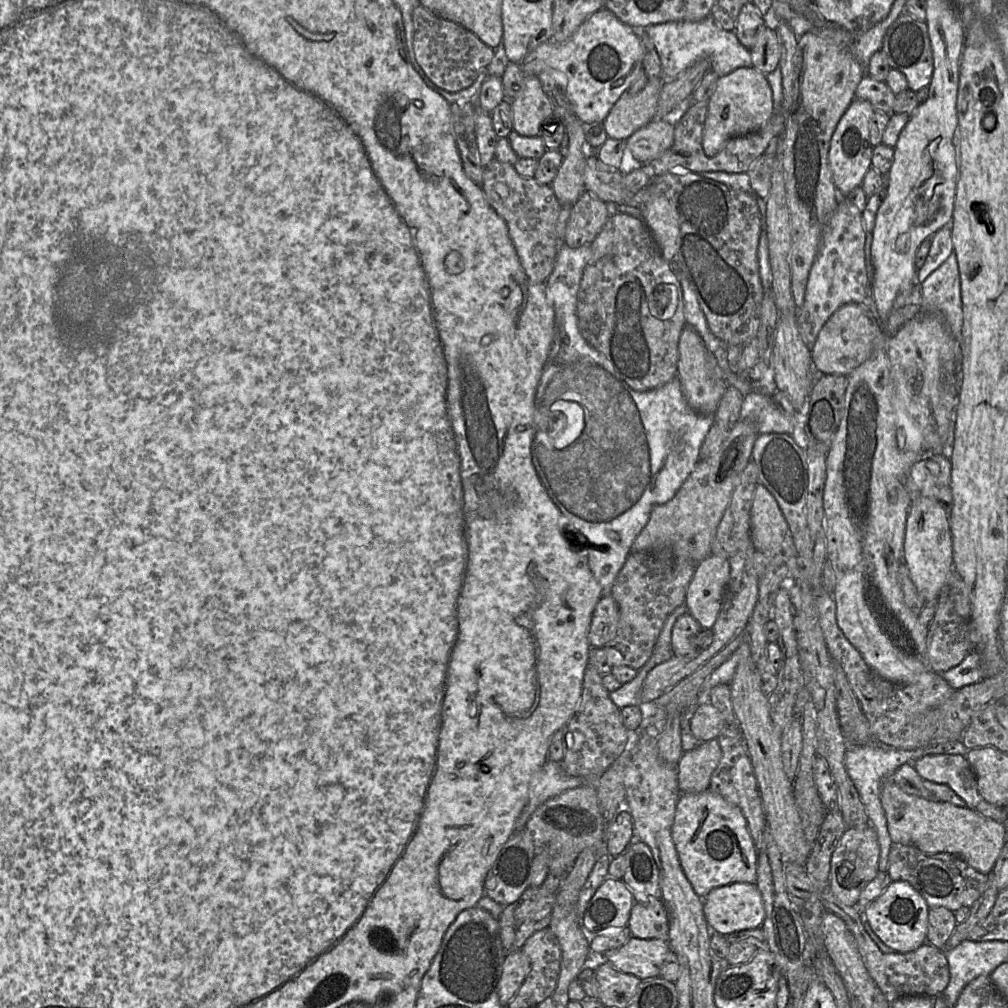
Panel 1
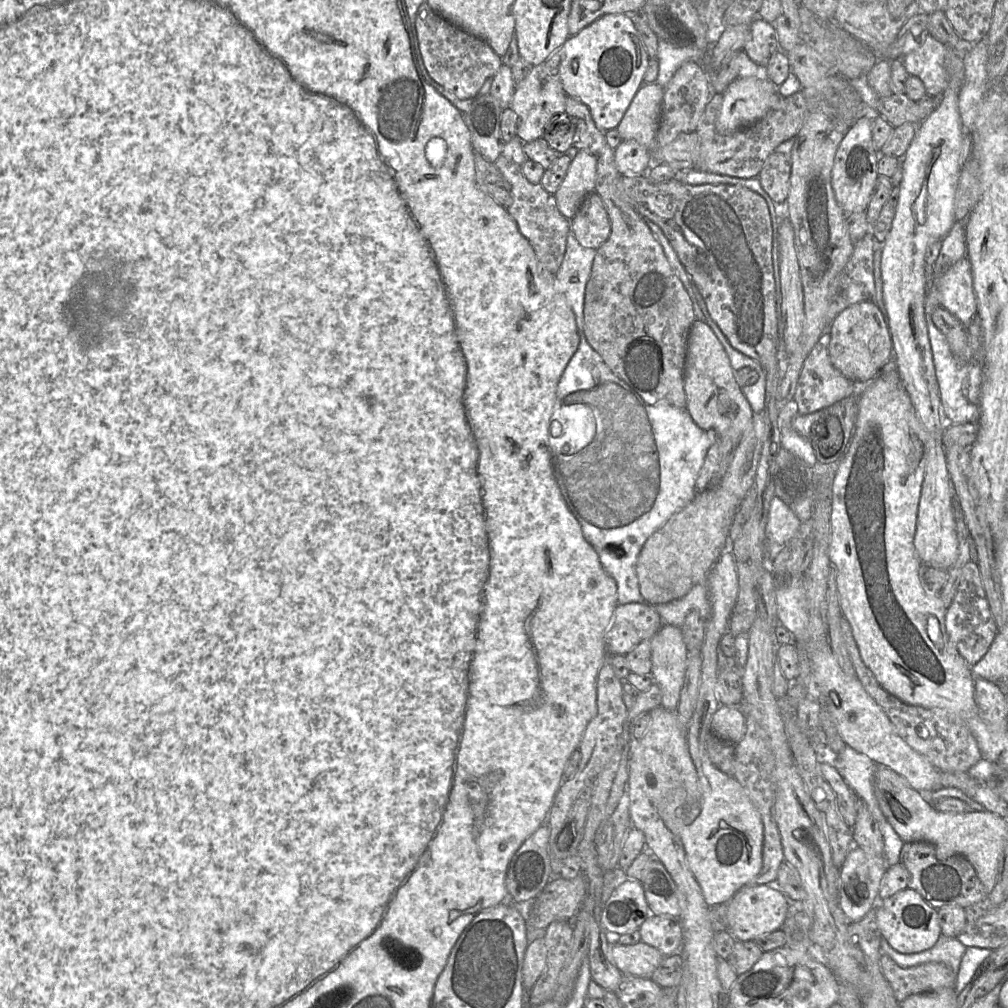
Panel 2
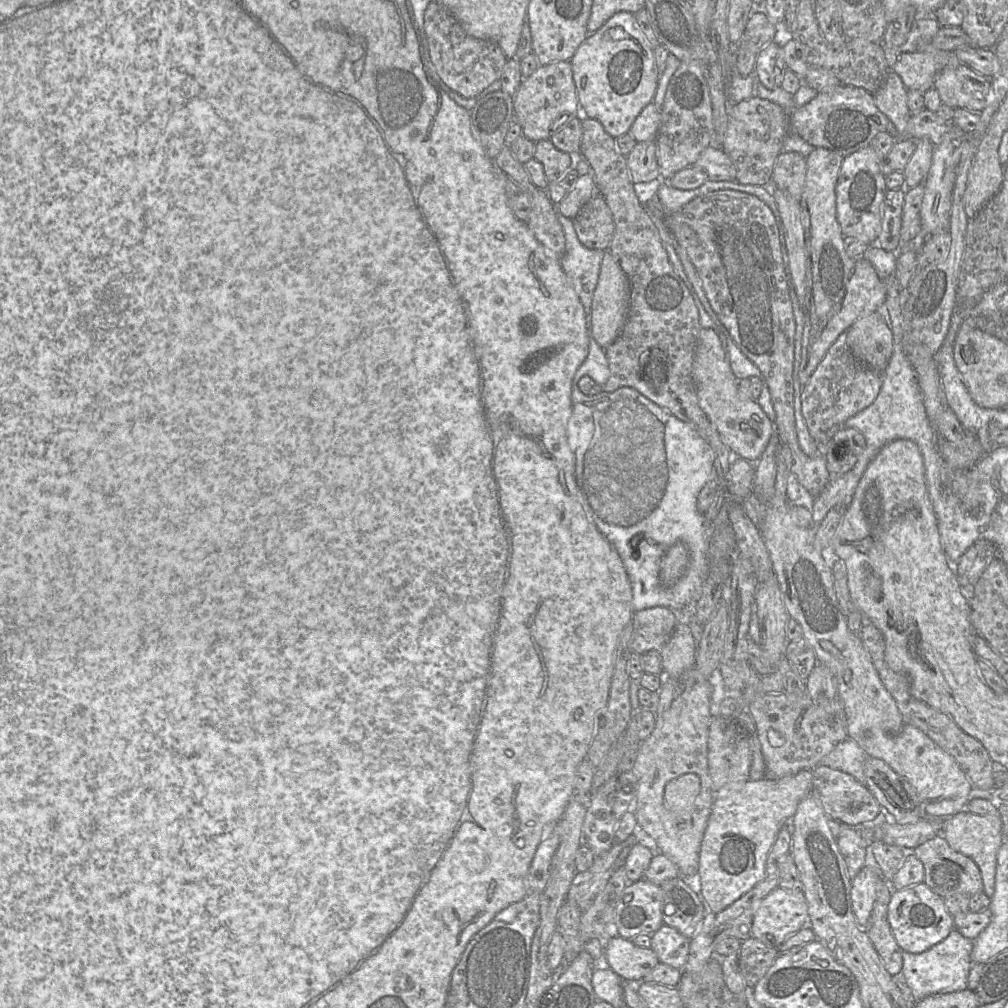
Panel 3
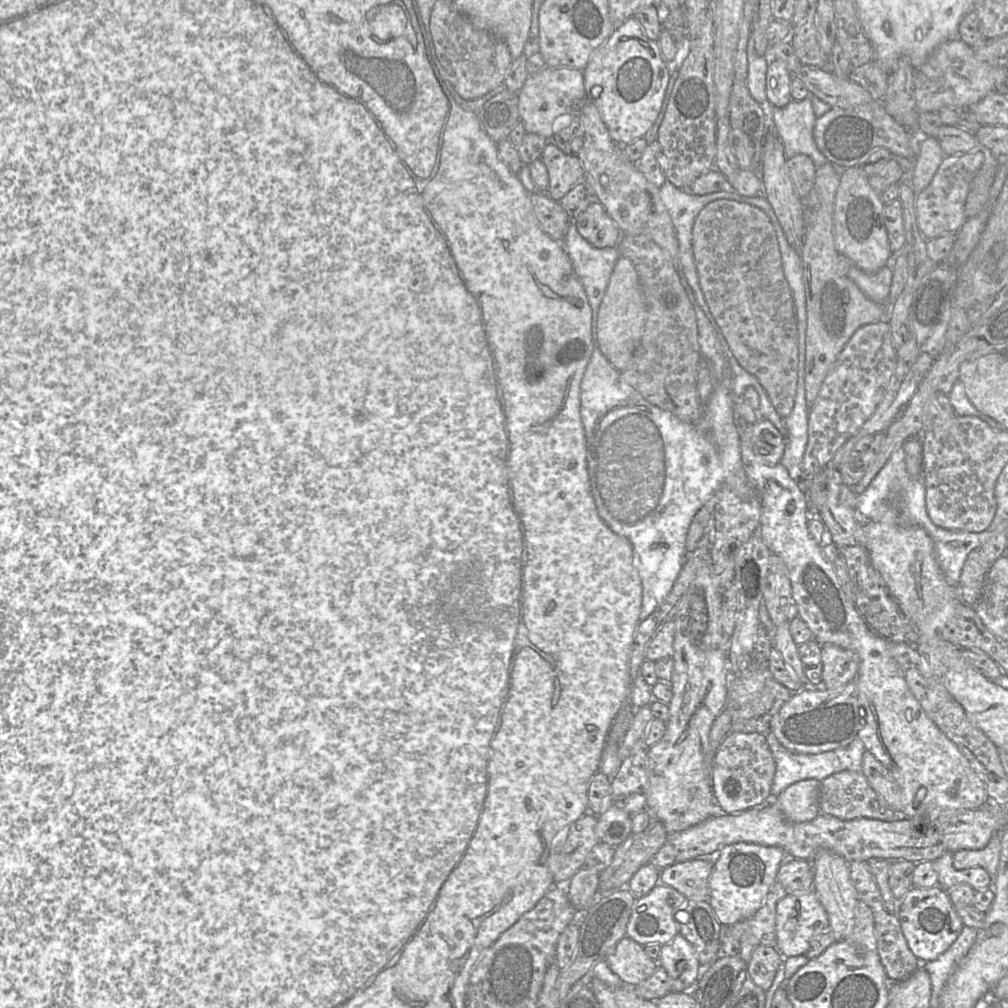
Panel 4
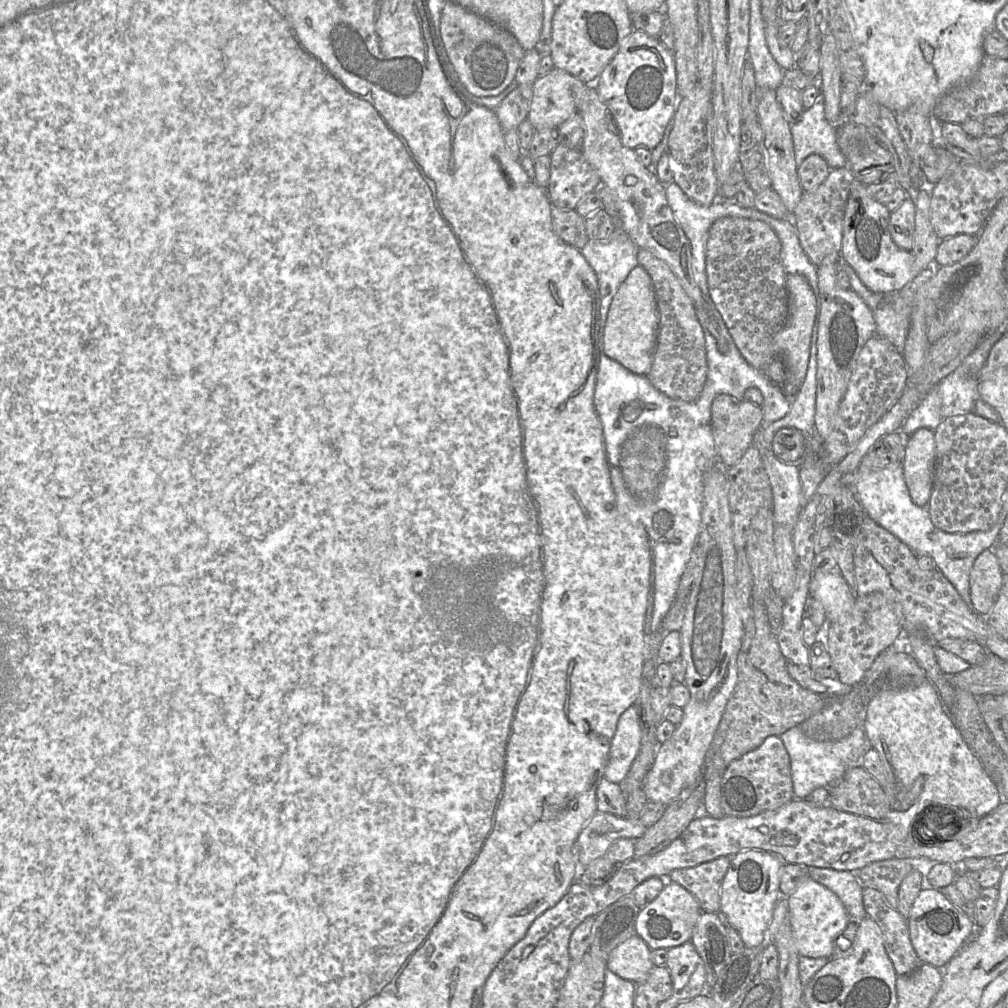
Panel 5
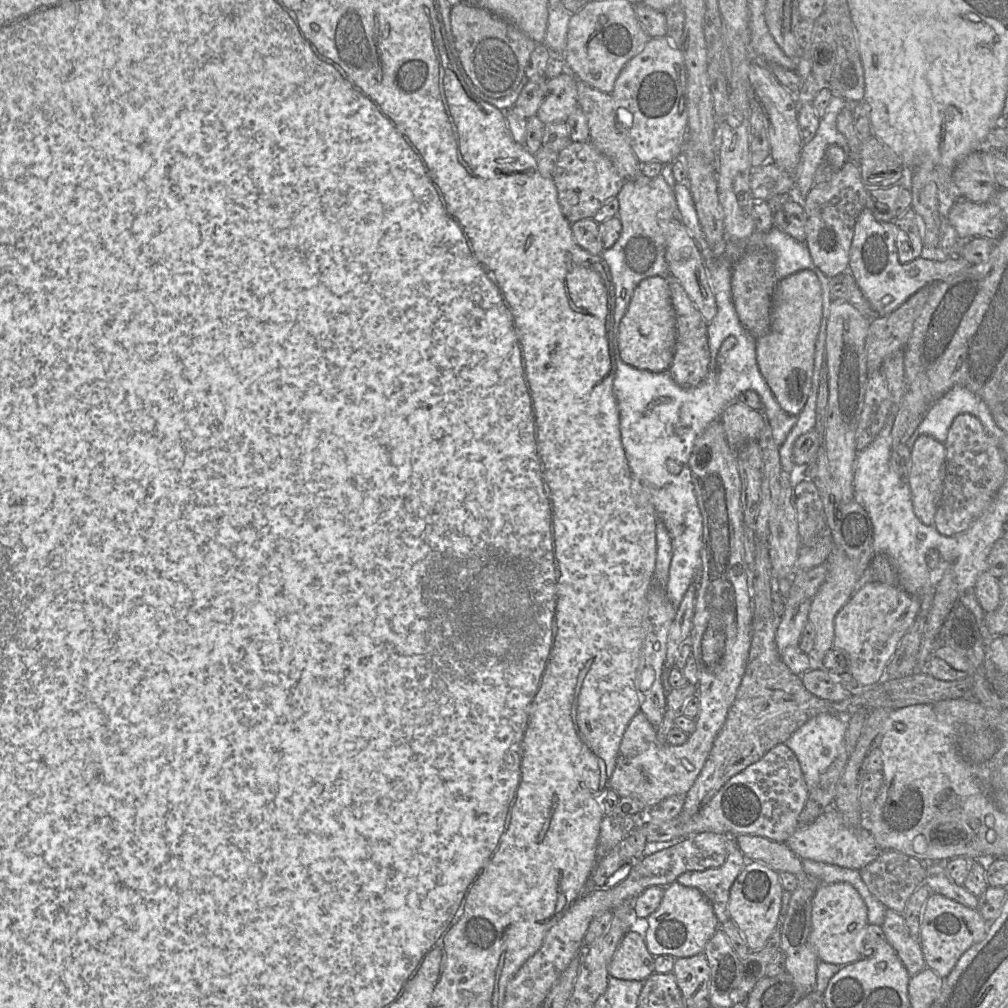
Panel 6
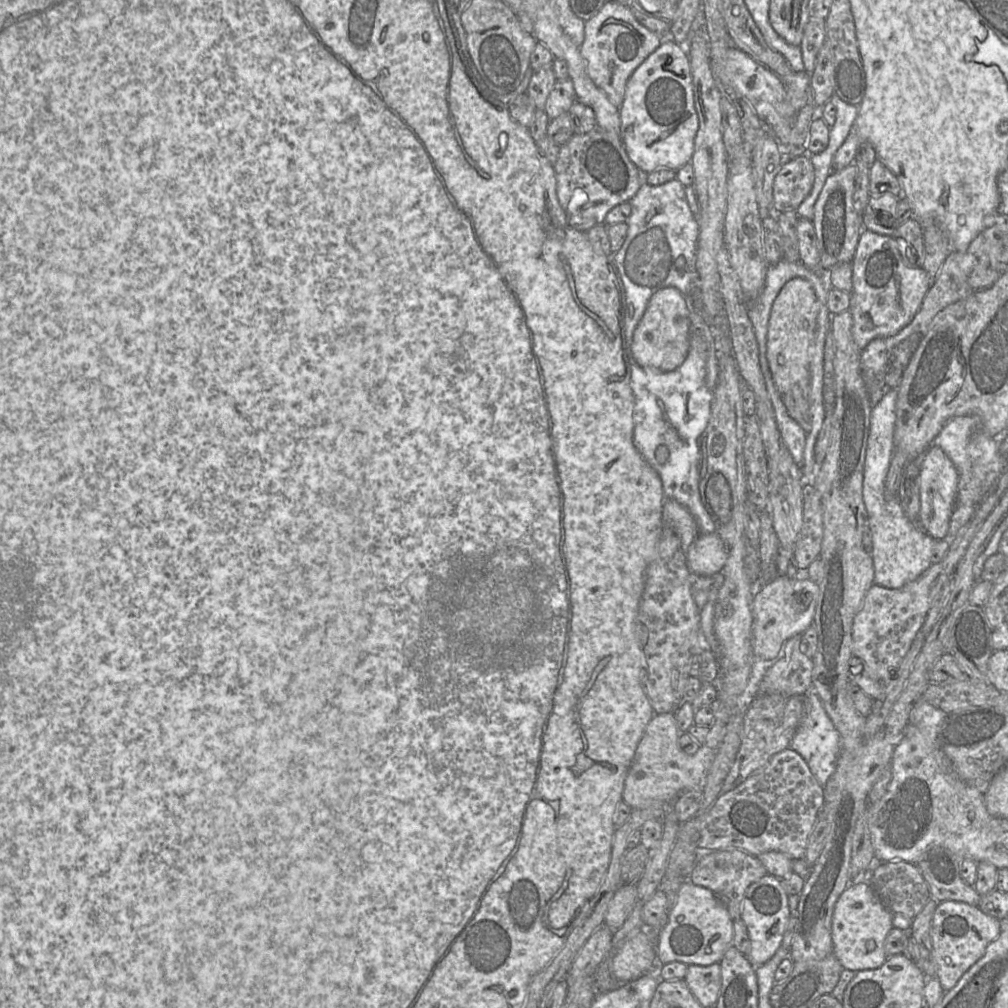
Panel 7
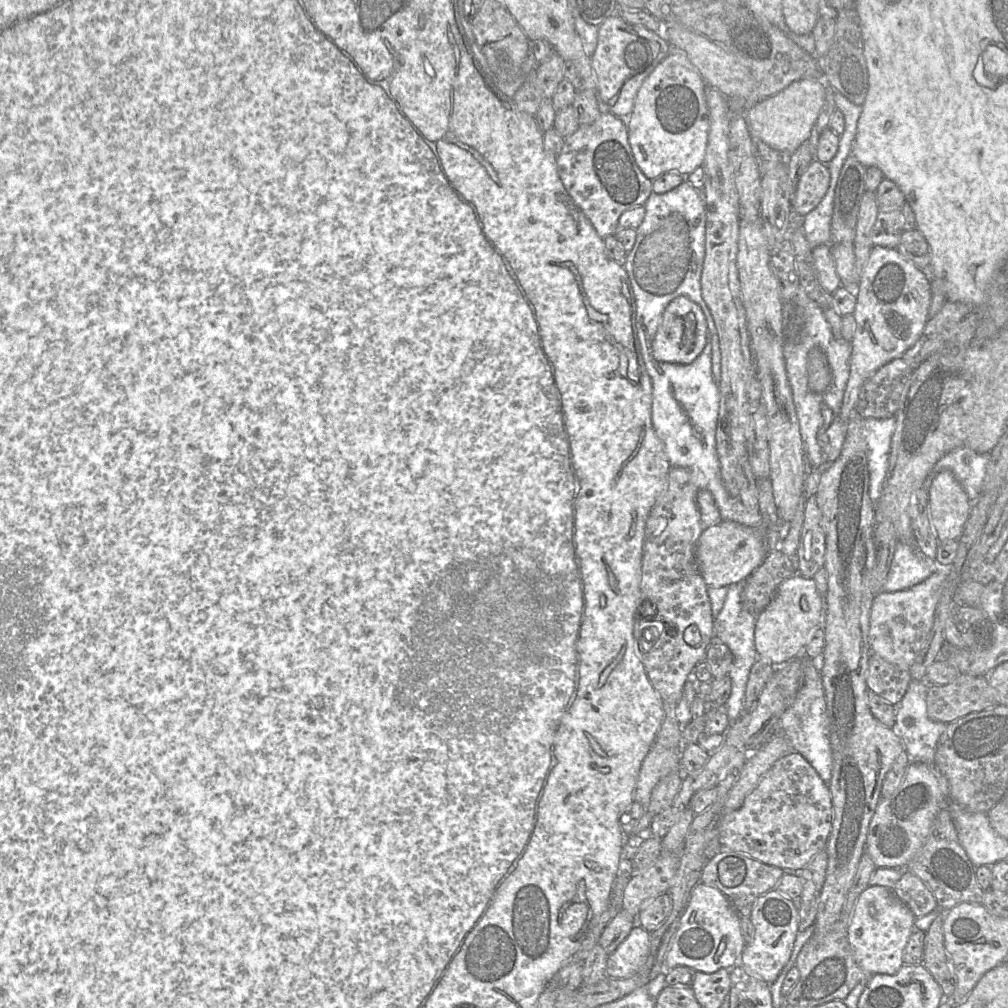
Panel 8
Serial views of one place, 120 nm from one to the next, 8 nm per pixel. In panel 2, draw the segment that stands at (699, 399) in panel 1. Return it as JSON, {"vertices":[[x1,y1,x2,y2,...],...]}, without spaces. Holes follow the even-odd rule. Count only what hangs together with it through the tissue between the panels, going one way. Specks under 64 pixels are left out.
{"vertices":[[697,319,693,322,687,338,684,388,686,393,686,411,692,420,702,429,711,432,711,434,736,436,738,443,741,435,751,425,755,412,735,378,735,370,731,366,723,345,713,330,704,321]]}

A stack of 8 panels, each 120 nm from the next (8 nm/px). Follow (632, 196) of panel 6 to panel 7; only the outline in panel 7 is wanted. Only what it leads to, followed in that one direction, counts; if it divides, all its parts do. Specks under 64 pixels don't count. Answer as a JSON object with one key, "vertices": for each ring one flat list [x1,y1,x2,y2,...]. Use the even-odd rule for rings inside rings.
{"vertices":[[677,179,657,186,643,183,629,203,631,205,631,215,626,222,628,225,627,237,620,250,613,253,613,262,620,273,625,290,623,344,626,346,628,357,630,357,630,346,634,331,653,294,663,288,674,287,685,297,692,297,692,291,698,286,696,261,700,233,698,219,687,202,685,186]]}

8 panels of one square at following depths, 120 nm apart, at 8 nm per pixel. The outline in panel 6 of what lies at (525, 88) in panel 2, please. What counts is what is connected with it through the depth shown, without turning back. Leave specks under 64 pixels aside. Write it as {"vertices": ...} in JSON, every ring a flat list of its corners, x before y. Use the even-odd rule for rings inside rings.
{"vertices":[[568,70,554,78,547,79,545,95,536,116,545,124,565,122,569,115,578,107,577,78]]}

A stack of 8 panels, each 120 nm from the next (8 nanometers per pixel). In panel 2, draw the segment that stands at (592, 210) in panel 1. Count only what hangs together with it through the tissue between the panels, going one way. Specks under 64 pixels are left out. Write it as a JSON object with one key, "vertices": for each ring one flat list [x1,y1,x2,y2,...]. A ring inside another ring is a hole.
{"vertices":[[595,192,588,195,570,220,570,232,580,245,597,250,610,236,611,223,601,197]]}

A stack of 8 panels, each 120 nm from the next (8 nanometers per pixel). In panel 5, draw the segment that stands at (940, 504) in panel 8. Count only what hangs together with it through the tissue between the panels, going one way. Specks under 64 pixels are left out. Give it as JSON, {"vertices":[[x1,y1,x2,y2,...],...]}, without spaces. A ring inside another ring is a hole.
{"vertices":[[920,428,906,442,903,476,913,502,927,507,933,488,936,458,935,435]]}

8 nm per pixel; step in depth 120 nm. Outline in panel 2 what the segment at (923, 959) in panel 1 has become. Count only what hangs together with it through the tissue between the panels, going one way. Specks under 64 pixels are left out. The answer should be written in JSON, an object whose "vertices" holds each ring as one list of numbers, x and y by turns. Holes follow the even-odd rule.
{"vertices":[[882,953,879,964,884,978,890,984,899,1003,913,994,954,988,955,985,955,975,942,963,929,962,903,968,886,953]]}

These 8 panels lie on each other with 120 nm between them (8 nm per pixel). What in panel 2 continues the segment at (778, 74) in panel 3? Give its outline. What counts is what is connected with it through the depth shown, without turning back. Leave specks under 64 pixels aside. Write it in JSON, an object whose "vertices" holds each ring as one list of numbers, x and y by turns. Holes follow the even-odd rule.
{"vertices":[[757,16,750,23,750,37,744,47,745,52,752,61,766,67,772,54,779,49,775,27]]}

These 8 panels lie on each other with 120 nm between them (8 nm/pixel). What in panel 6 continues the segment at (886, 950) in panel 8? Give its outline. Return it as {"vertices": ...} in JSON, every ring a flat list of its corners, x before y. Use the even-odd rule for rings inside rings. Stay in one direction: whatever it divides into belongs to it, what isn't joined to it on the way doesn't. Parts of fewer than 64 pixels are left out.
{"vertices":[[848,883,819,885,813,897,811,922,810,941,819,961,845,966,864,958,868,911,853,886]]}

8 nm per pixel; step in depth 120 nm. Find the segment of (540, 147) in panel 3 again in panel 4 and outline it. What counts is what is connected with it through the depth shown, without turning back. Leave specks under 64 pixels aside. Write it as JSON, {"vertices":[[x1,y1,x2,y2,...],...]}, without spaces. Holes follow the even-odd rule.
{"vertices":[[549,141,540,156,548,171,548,195,555,201,562,199,572,188,584,183,585,170,576,155,561,151]]}

